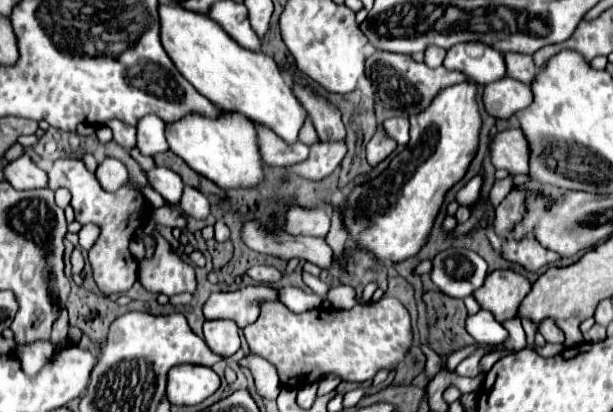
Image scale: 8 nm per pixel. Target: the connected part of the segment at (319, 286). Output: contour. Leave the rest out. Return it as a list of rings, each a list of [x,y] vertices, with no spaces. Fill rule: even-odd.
[[[305,271],[302,273],[302,278],[305,284],[315,292],[315,294],[319,294],[319,296],[323,296],[325,292],[327,292],[327,284],[323,284],[318,277],[315,277]]]

